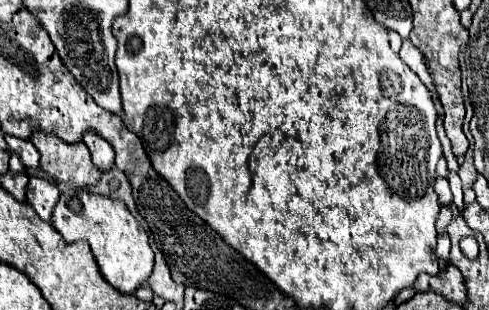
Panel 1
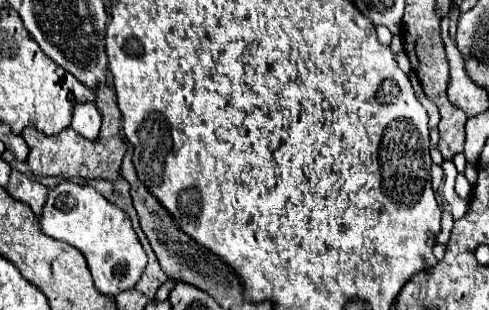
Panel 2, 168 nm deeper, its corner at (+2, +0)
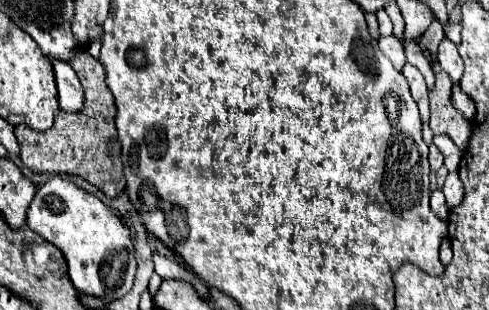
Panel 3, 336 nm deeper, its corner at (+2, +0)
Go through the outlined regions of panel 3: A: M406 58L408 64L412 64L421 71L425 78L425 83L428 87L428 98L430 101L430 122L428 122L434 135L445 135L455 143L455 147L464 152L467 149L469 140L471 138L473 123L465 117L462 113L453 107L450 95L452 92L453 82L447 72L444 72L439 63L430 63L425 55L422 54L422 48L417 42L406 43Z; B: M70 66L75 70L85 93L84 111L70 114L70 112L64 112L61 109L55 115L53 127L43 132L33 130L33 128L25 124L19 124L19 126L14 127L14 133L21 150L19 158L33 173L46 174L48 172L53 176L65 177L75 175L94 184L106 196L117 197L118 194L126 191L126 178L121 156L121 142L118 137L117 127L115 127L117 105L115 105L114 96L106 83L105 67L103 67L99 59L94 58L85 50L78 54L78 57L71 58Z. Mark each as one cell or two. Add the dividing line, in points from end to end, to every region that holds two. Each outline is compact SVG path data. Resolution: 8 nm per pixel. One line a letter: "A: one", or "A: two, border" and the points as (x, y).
A: two, border (430, 63), (433, 83), (428, 89)
B: one

